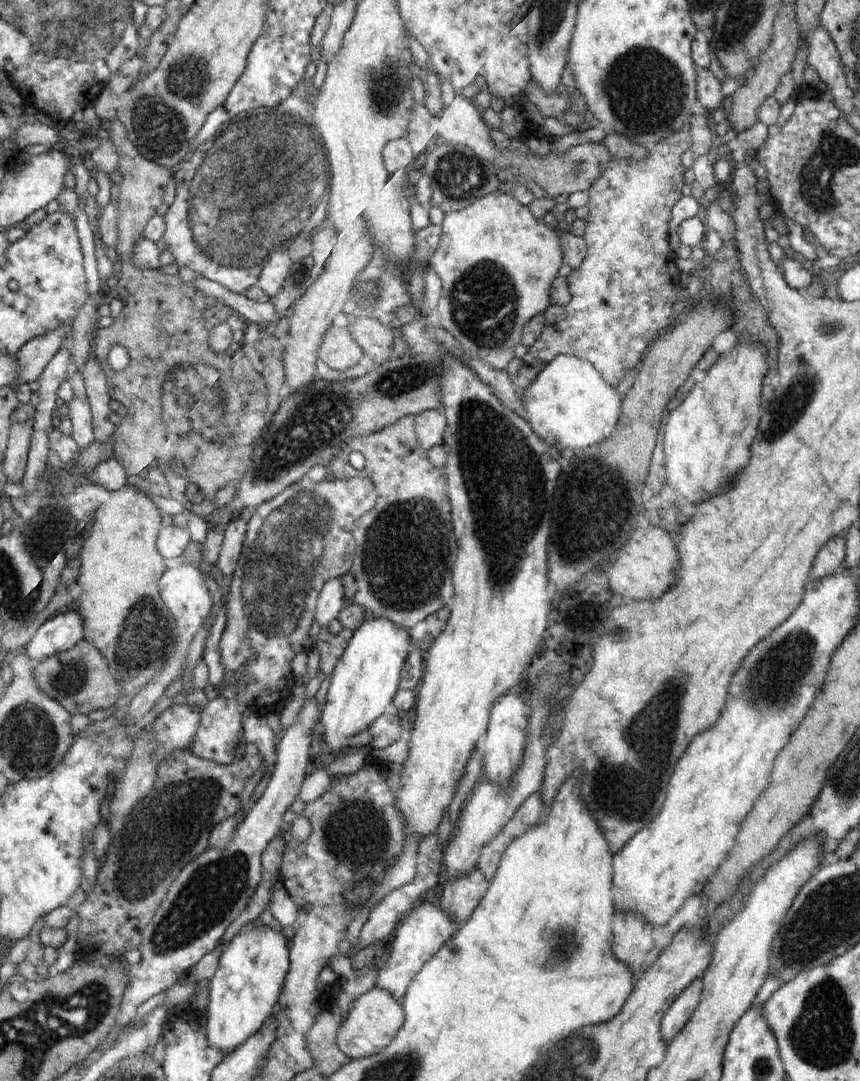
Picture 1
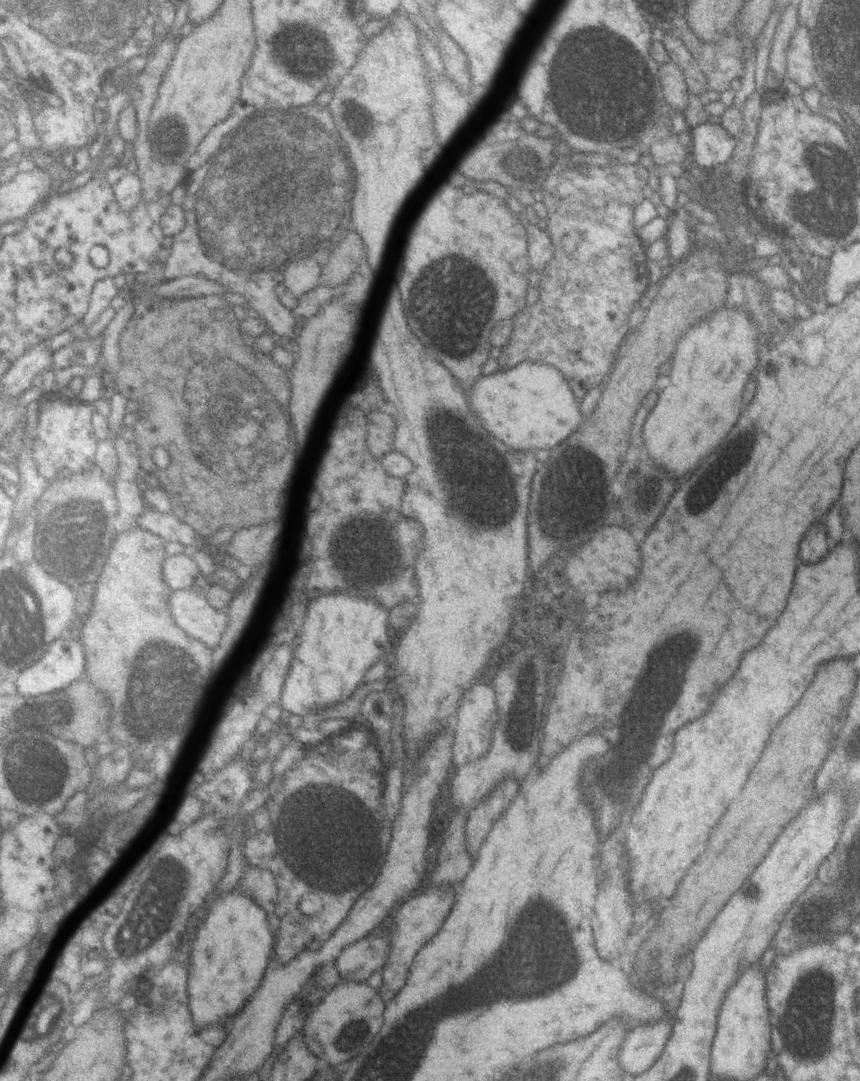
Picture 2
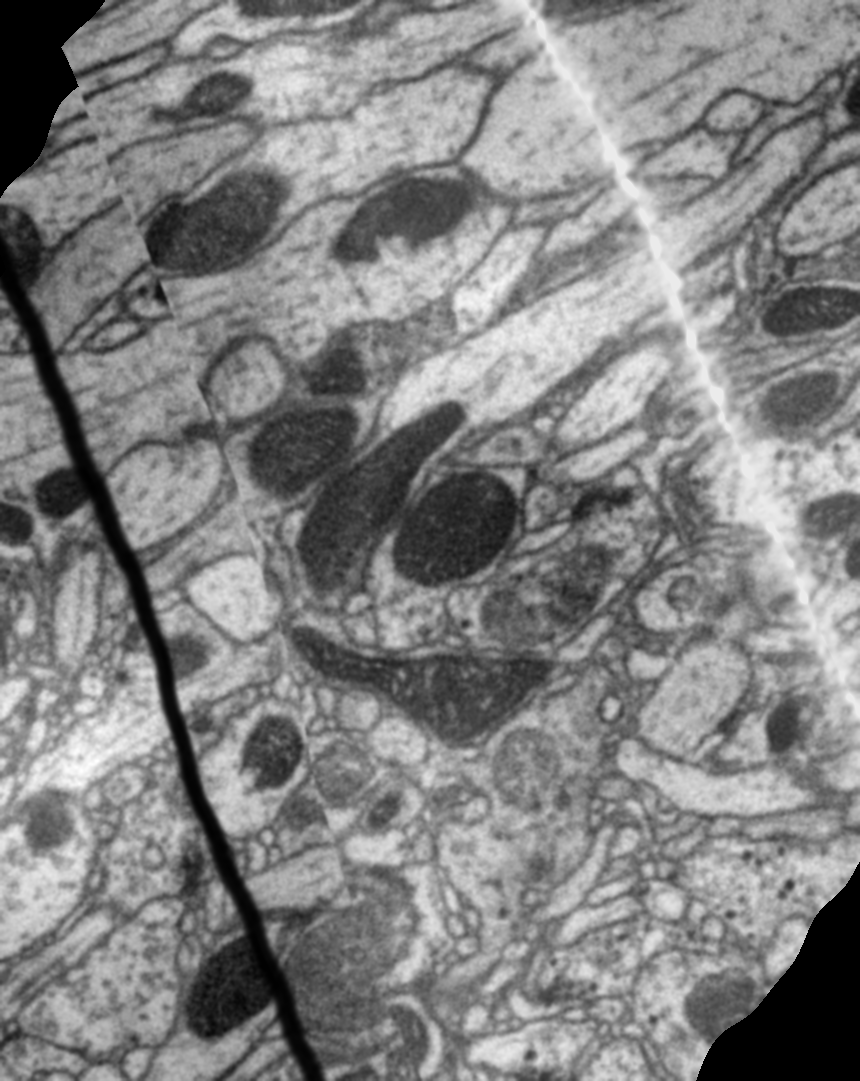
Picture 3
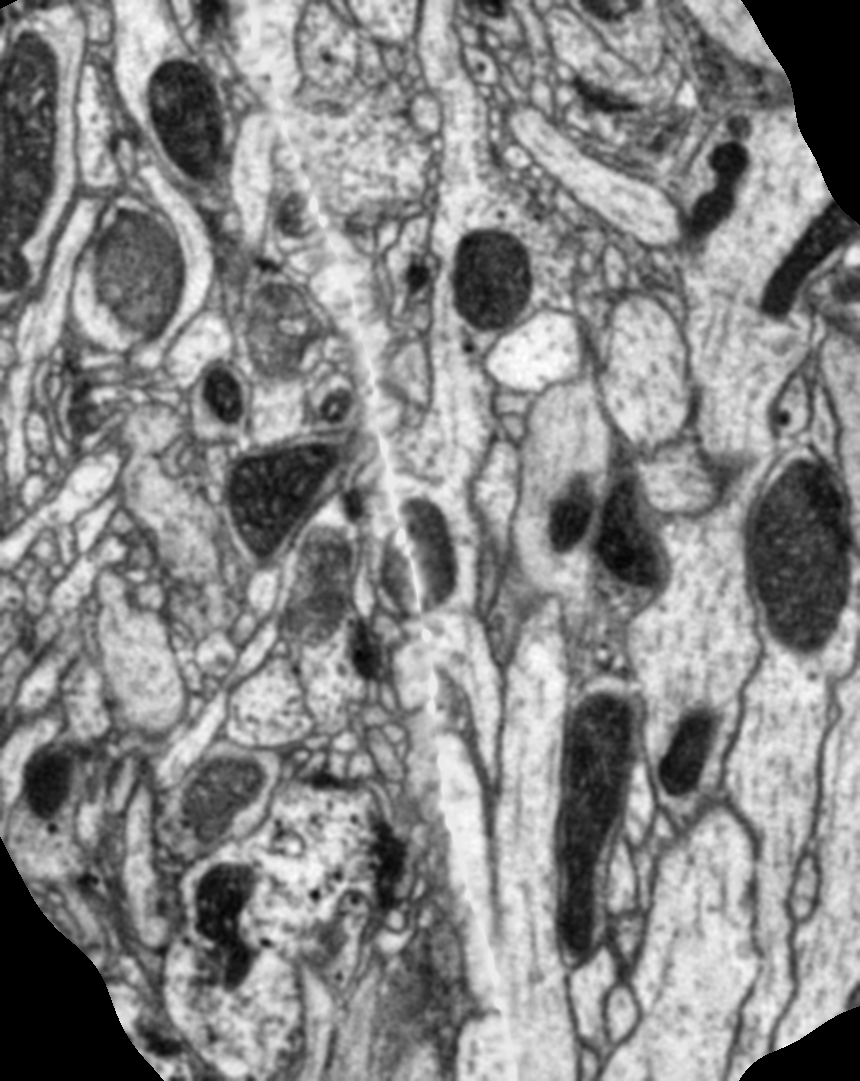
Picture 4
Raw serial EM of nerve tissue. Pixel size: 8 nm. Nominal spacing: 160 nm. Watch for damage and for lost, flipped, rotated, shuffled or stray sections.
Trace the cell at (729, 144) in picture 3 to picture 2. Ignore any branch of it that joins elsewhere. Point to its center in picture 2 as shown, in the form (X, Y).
(422, 919)

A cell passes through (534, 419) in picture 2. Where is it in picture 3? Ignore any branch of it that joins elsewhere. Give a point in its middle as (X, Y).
(240, 592)

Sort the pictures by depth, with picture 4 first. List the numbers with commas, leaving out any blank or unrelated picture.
4, 3, 1, 2

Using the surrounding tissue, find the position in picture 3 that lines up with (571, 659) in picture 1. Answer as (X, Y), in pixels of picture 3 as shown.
(377, 353)

